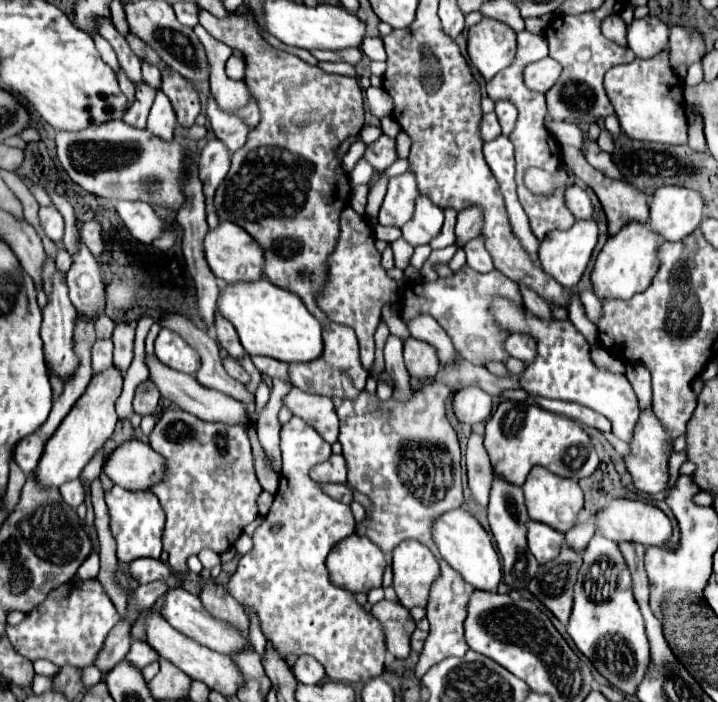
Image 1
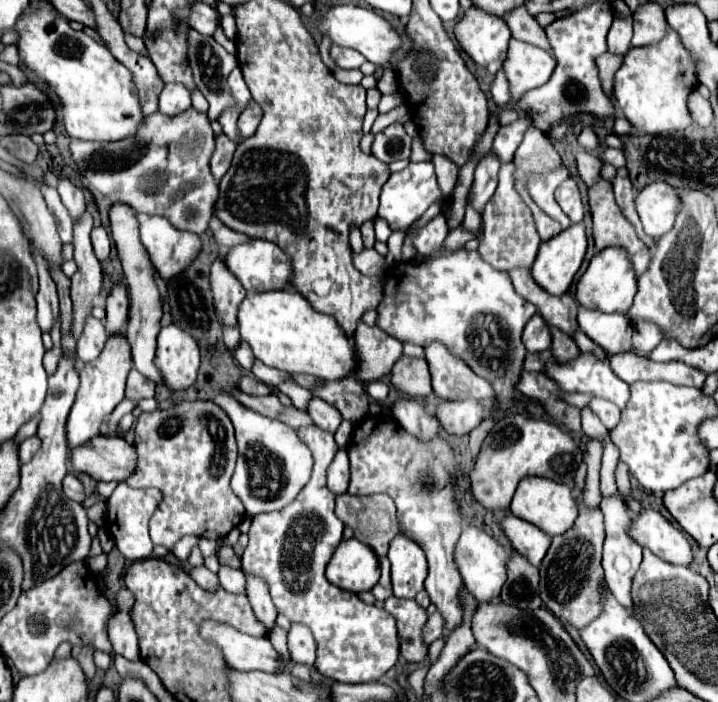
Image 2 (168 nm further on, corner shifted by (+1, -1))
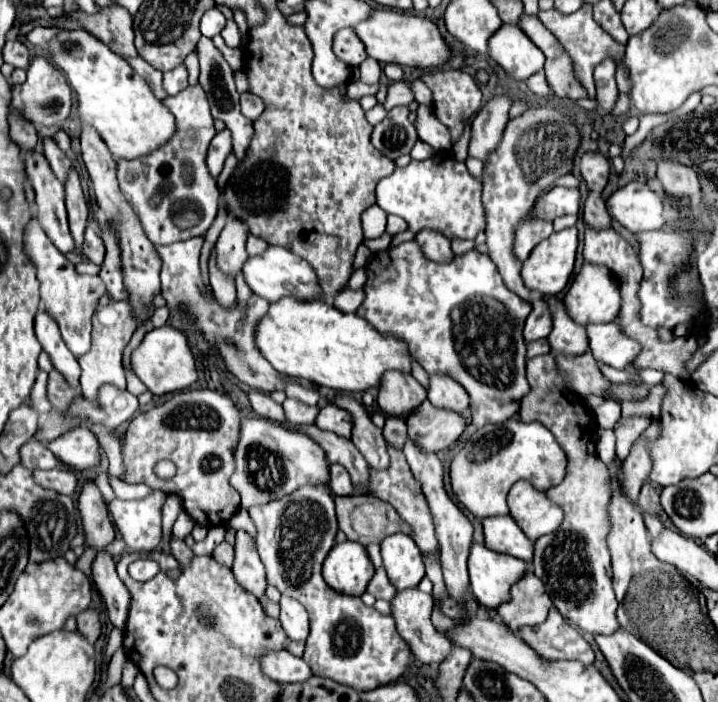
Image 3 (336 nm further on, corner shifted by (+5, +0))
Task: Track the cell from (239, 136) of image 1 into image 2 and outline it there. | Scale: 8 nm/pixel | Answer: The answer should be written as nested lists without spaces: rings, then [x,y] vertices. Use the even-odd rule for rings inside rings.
[[[250,101],[248,109],[244,109],[244,113],[242,113],[240,119],[238,119],[240,139],[248,139],[248,137],[252,137],[252,135],[256,133],[256,127],[258,127],[260,119],[262,119],[262,109],[260,109],[254,101]]]

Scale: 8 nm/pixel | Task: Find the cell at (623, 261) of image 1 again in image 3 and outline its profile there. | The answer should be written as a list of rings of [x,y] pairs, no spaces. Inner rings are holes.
[[[584,264],[580,274],[574,278],[572,288],[566,292],[564,296],[564,308],[568,312],[568,316],[582,324],[606,324],[606,322],[614,322],[618,312],[620,312],[620,292],[618,292],[618,282],[614,280],[614,276],[610,274],[608,268],[602,266],[594,266],[594,264]]]

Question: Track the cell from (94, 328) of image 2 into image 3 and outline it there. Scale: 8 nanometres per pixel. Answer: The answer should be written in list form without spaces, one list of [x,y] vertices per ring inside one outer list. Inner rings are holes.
[[[32,218],[30,224],[26,226],[24,244],[26,244],[26,254],[36,264],[36,272],[40,280],[40,306],[58,324],[62,340],[68,346],[68,350],[76,358],[80,358],[90,350],[90,332],[92,332],[90,318],[98,306],[100,296],[106,294],[106,286],[100,276],[88,276],[76,272],[76,266],[68,262],[68,258],[62,252],[58,252],[58,248],[54,248],[54,244],[42,232],[36,218]]]

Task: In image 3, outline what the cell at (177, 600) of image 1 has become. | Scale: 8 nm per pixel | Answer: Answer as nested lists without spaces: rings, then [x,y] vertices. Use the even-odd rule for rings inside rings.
[[[288,650],[280,652],[268,652],[262,662],[262,670],[280,684],[292,684],[292,682],[304,682],[312,676],[310,666],[304,662],[304,658],[298,658],[290,654]]]

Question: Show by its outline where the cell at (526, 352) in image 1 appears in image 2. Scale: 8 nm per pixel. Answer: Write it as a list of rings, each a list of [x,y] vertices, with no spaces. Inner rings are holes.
[[[534,315],[528,325],[524,327],[524,335],[522,335],[522,343],[526,347],[528,353],[542,353],[550,347],[550,331],[546,321],[540,315]]]

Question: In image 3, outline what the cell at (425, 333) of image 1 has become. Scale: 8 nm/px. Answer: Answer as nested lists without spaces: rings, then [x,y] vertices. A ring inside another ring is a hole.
[[[442,374],[430,376],[430,390],[428,390],[428,400],[442,410],[452,410],[452,412],[466,412],[470,404],[470,396],[466,396],[466,390],[456,382],[450,380]]]

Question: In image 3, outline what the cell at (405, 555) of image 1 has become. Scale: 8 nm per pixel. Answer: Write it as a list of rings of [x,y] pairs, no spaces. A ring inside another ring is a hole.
[[[394,534],[386,536],[380,548],[390,582],[398,590],[418,586],[418,582],[424,578],[424,562],[416,542],[406,534]]]

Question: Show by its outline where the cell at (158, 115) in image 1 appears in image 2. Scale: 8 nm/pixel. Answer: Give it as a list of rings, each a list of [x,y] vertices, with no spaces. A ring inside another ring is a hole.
[[[166,85],[160,93],[158,113],[174,117],[190,109],[190,91],[182,89],[182,85]]]

